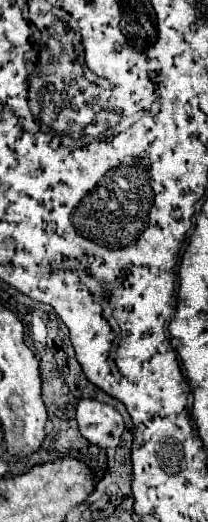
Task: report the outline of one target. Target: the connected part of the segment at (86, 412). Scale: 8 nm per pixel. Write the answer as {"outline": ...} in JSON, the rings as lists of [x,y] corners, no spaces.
{"outline":[[[80,400],[76,406],[76,422],[80,434],[98,448],[116,448],[120,442],[120,434],[124,430],[122,416],[116,408],[96,402],[96,400]]]}

